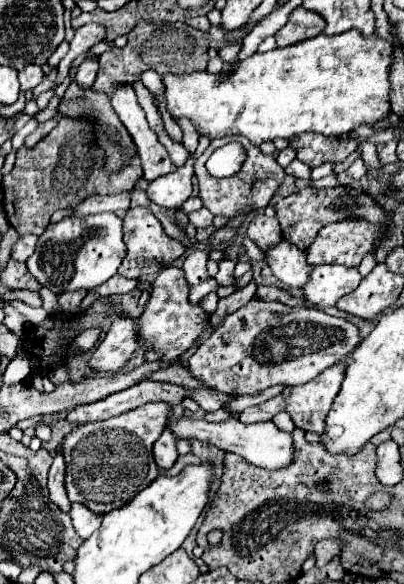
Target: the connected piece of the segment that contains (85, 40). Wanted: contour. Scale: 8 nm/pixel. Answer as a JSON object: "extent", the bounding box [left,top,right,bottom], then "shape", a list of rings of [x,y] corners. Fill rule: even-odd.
{"extent":[55,23,105,85],"shape":[[[87,23],[87,25],[83,25],[83,27],[77,27],[75,37],[69,41],[69,53],[67,53],[67,55],[61,59],[61,63],[59,63],[59,75],[57,75],[55,85],[61,83],[63,77],[67,77],[73,59],[75,59],[77,55],[81,55],[83,49],[89,49],[91,45],[95,45],[95,43],[99,43],[99,41],[103,41],[103,39],[105,39],[105,27],[99,25],[99,23]]]}

